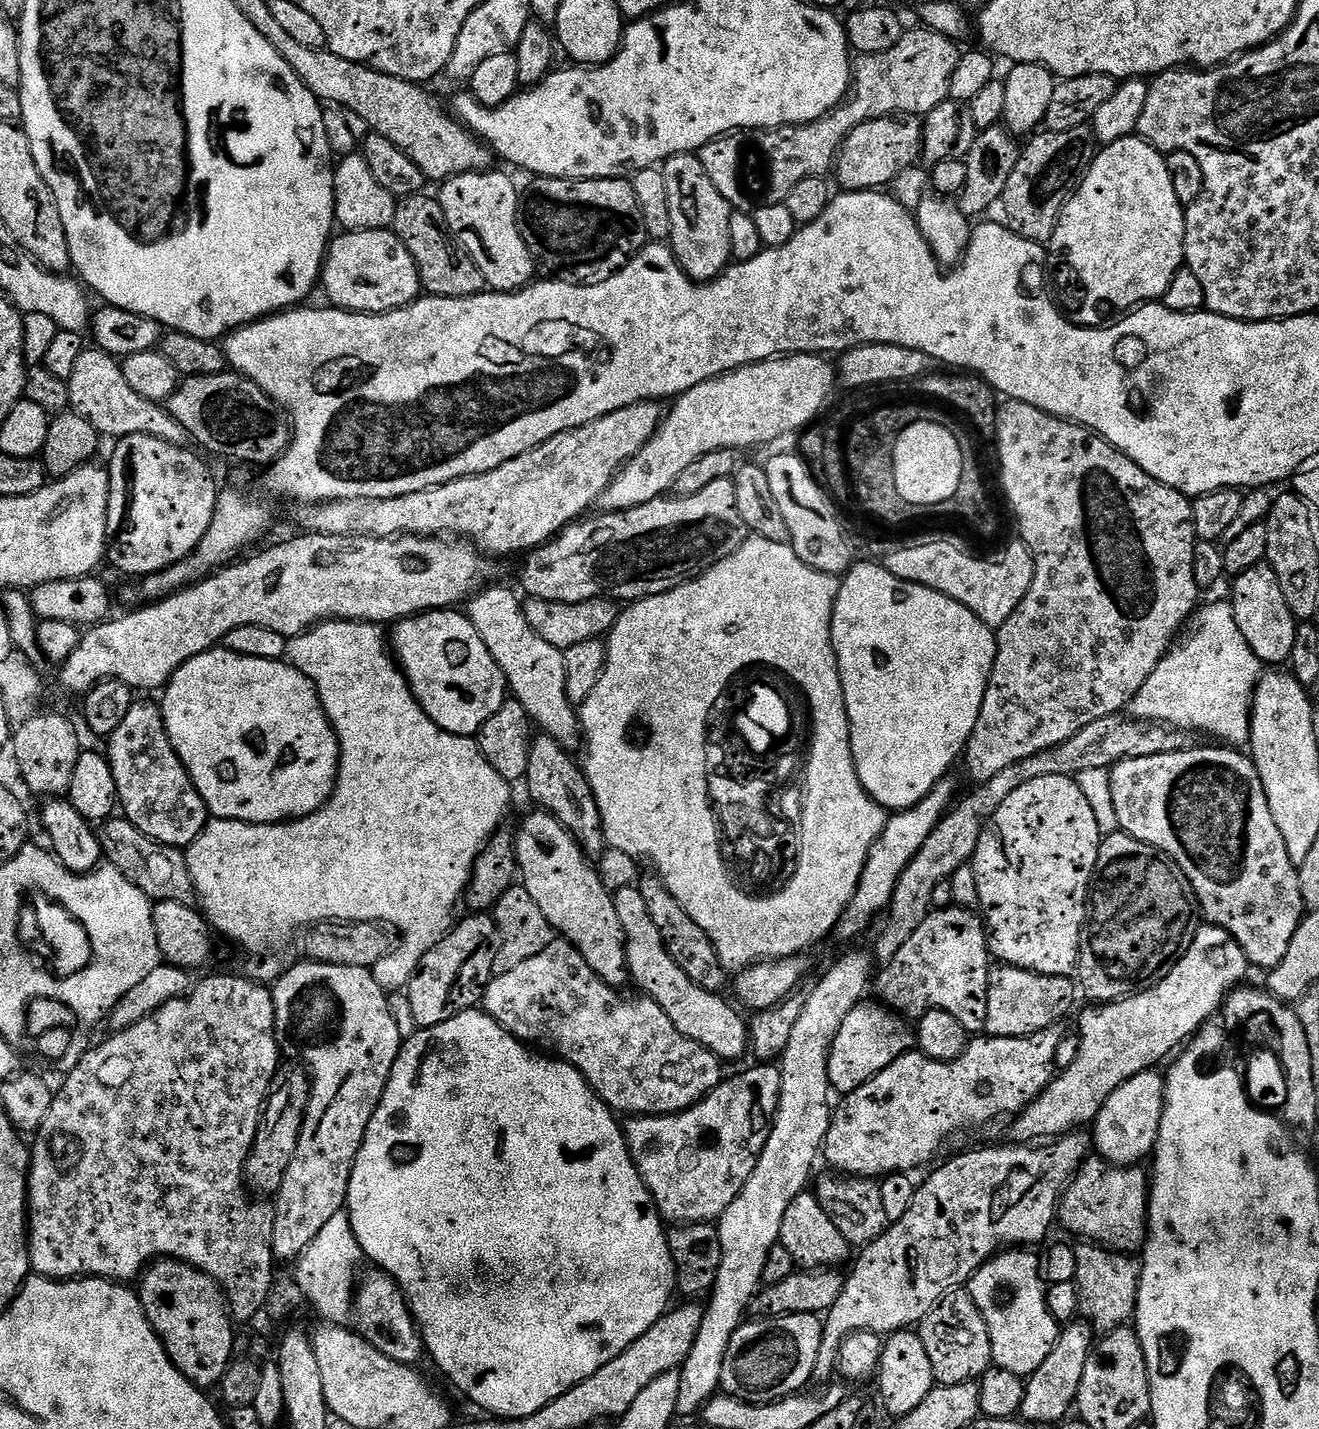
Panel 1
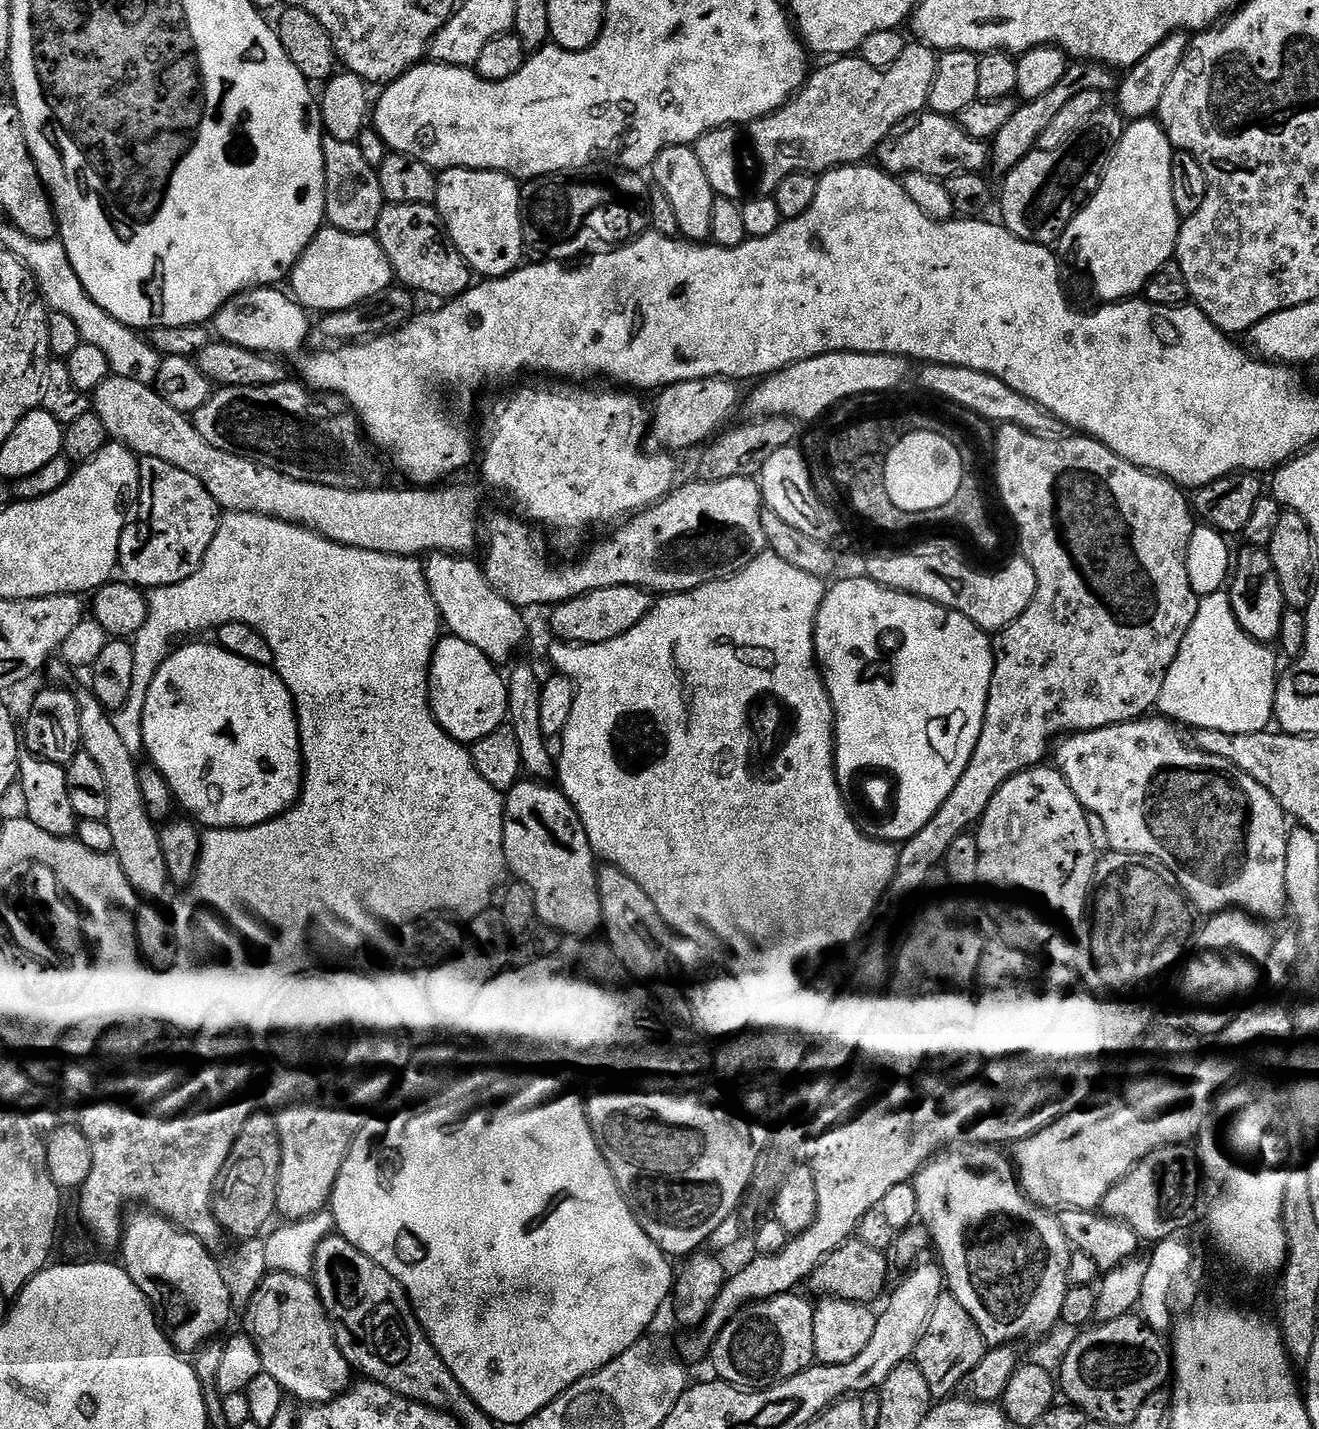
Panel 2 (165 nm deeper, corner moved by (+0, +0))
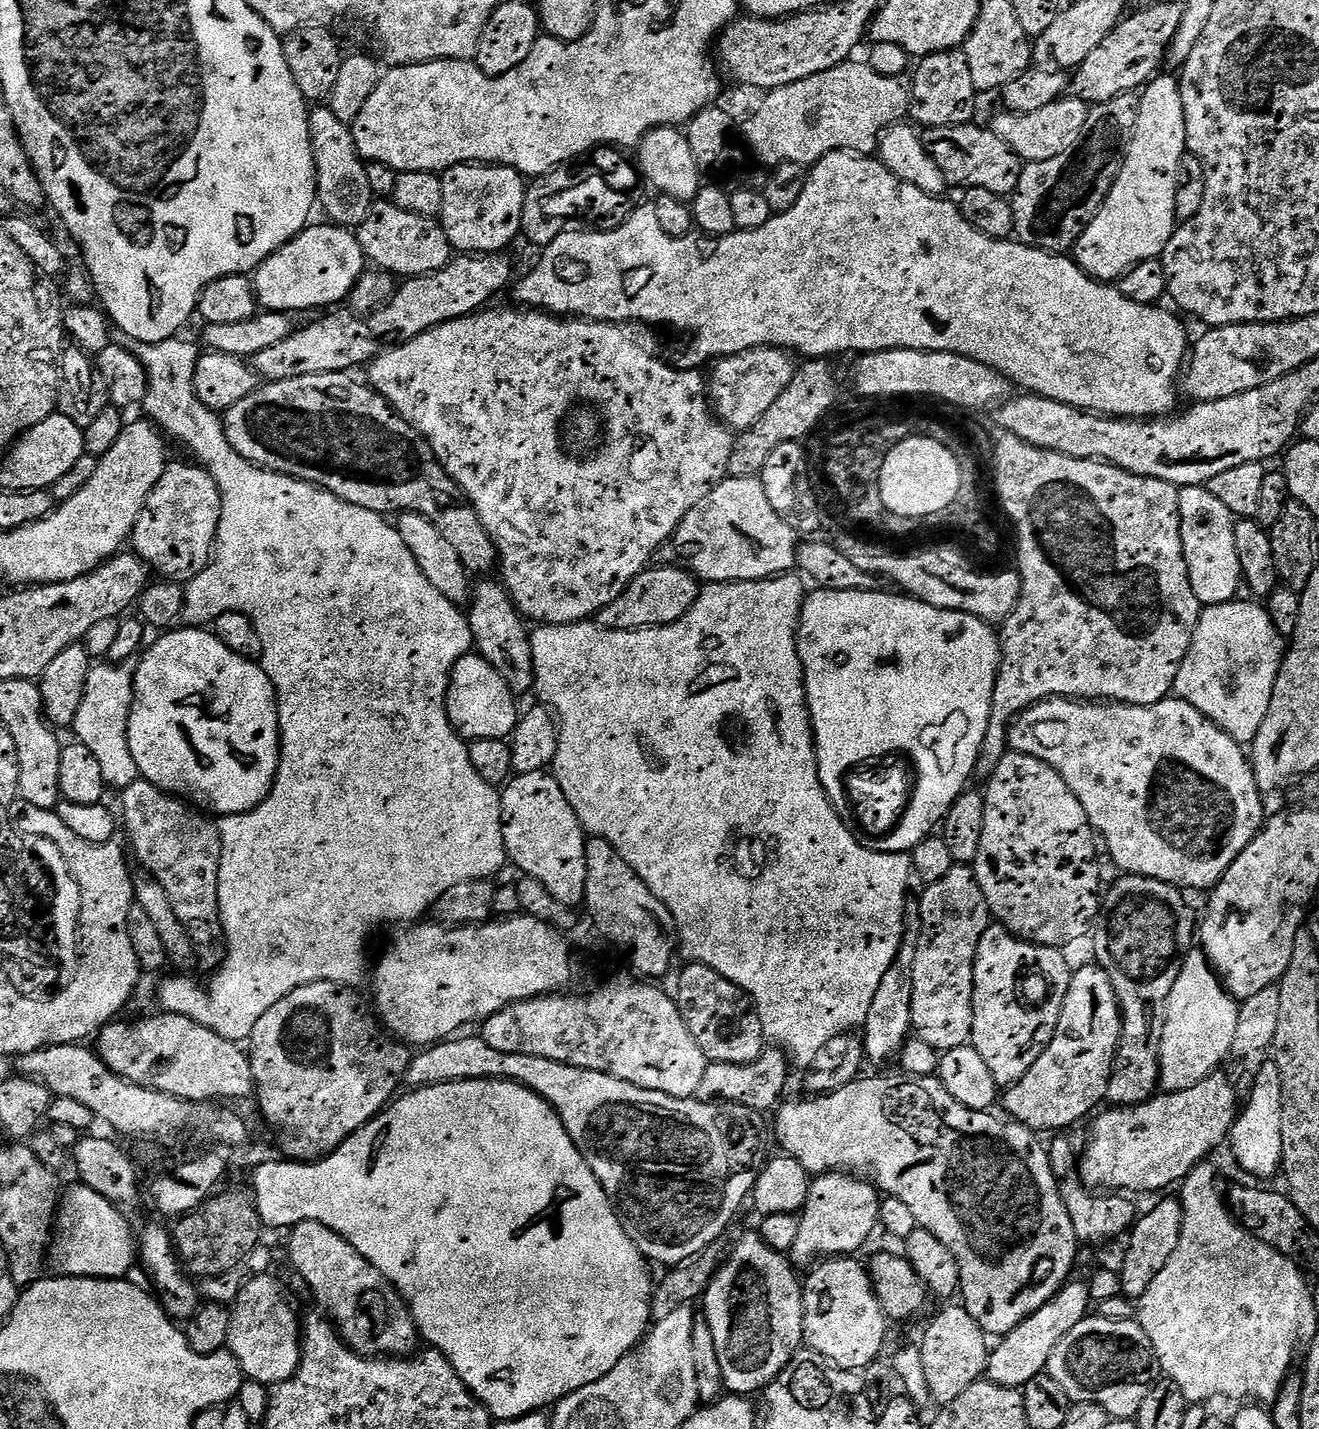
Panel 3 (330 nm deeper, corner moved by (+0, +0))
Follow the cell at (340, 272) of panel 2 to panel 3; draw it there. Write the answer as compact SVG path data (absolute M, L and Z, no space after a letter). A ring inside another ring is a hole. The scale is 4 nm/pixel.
M331 222L323 223L313 223L299 232L255 269L254 287L261 309L297 314L308 312L311 308L331 309L343 305L340 303L351 297L352 287L366 271L364 251L356 240L355 231Z

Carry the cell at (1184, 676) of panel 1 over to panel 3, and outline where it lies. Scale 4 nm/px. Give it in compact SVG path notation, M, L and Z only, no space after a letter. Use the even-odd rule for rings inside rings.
M1237 598L1225 604L1210 604L1201 611L1190 650L1180 663L1174 689L1179 699L1190 702L1194 710L1234 737L1241 746L1251 745L1266 719L1266 710L1270 710L1270 698L1274 694L1274 682L1278 682L1278 670L1286 651L1285 637L1274 630L1267 607L1263 603L1248 600Z

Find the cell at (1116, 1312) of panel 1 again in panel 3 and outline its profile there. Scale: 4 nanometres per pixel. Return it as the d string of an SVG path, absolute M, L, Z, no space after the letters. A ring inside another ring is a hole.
M1060 1134L1055 1137L1053 1144L1047 1145L1048 1157L1052 1163L1052 1169L1056 1175L1056 1179L1060 1181L1060 1192L1064 1195L1064 1202L1068 1205L1068 1213L1072 1219L1072 1225L1076 1228L1077 1233L1081 1237L1089 1236L1092 1240L1110 1240L1114 1236L1123 1237L1125 1233L1131 1229L1132 1225L1138 1219L1138 1211L1131 1204L1129 1197L1124 1194L1105 1194L1100 1190L1090 1190L1088 1185L1080 1178L1078 1171L1078 1148L1075 1148L1070 1141L1067 1140L1067 1135Z

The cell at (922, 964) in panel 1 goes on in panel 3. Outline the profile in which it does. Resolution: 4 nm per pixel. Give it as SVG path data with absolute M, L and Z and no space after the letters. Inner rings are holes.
M953 866L946 878L927 885L919 893L920 917L918 919L917 954L914 961L914 990L911 1031L915 1039L926 1042L938 1054L954 1050L954 1046L969 1043L974 1022L974 962L976 947L982 934L988 929L990 913L982 890L976 881L976 873L968 866Z

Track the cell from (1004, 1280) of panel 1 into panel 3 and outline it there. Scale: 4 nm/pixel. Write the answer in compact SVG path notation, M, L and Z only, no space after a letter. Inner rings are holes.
M865 1075L863 1078L852 1080L838 1090L816 1094L808 1098L812 1100L796 1100L793 1104L788 1105L785 1103L775 1113L775 1116L777 1115L776 1140L784 1147L781 1149L787 1155L802 1162L802 1166L809 1174L843 1170L875 1184L881 1193L894 1198L902 1198L902 1202L906 1202L906 1206L910 1206L910 1210L914 1210L917 1225L930 1230L930 1234L934 1234L934 1238L938 1238L938 1242L942 1242L942 1246L946 1246L946 1250L950 1250L950 1254L954 1254L960 1267L959 1291L962 1296L964 1292L965 1301L963 1300L963 1303L966 1305L968 1313L976 1319L989 1337L1003 1338L1007 1332L1018 1327L1023 1320L1030 1318L1030 1314L1034 1314L1039 1308L1055 1300L1061 1288L1069 1283L1070 1277L1073 1275L1073 1273L1071 1274L1072 1267L1076 1264L1078 1233L1072 1225L1068 1205L1064 1202L1064 1195L1060 1192L1060 1181L1056 1179L1052 1169L1047 1147L1043 1143L1040 1145L1041 1137L1024 1124L1017 1124L1011 1118L999 1120L998 1117L992 1116L991 1111L975 1112L962 1106L962 1102L954 1102L950 1090L946 1090L946 1086L942 1086L942 1082L935 1075L899 1075L868 1077Z

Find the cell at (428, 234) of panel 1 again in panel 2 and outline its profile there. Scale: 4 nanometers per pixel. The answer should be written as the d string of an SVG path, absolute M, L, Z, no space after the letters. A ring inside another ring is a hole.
M385 203L374 233L392 267L392 275L403 287L441 296L447 302L459 298L474 283L474 273L450 238L440 213L430 204Z

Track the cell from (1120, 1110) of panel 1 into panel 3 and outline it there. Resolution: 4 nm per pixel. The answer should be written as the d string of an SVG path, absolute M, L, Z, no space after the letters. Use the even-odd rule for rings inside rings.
M1203 951L1189 952L1178 974L1178 982L1174 982L1174 990L1170 990L1166 1015L1163 1017L1160 1088L1164 1092L1181 1092L1194 1087L1217 1071L1224 1059L1229 1059L1239 1009L1236 997L1228 993Z

